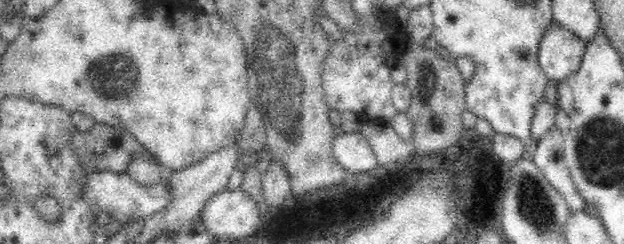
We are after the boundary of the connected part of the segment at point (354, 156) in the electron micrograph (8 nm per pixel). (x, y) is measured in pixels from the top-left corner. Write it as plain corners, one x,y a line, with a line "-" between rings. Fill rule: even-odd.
359,130
353,134
337,134
333,140
333,154
335,160
347,168
349,174
367,174
373,172
375,168
367,168
367,154
375,156
375,150
371,146
371,140

